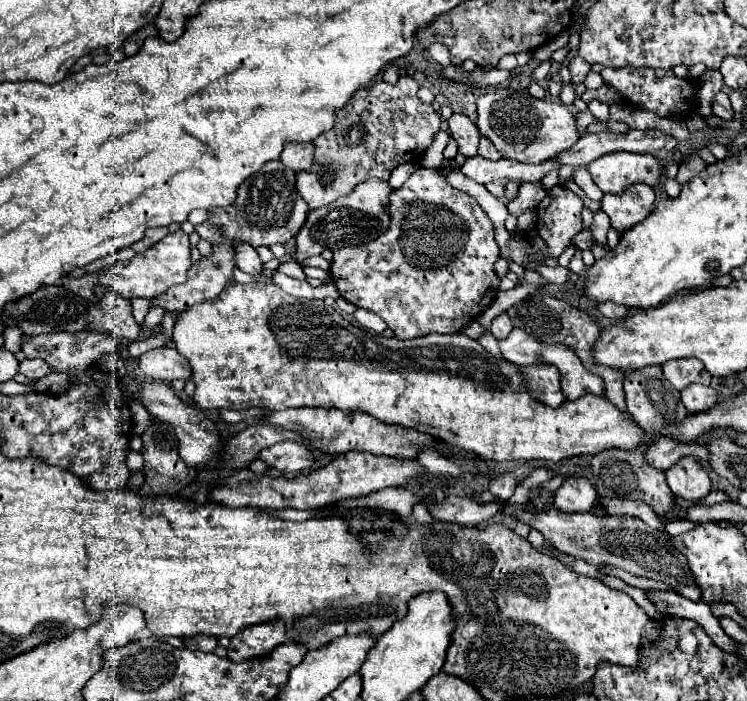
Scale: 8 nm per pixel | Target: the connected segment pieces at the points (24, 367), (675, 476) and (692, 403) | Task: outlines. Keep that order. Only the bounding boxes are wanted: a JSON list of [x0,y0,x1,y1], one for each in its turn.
[[19,358,51,380],[665,456,711,500],[681,384,717,414]]

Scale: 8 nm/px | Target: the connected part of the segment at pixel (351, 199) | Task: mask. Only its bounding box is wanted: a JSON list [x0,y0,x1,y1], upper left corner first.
[295,180,391,262]

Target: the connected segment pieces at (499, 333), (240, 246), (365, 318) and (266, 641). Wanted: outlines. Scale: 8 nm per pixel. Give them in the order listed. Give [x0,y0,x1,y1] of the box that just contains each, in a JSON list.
[[489,314,513,338],[235,242,263,274],[355,310,387,334],[227,620,285,662]]

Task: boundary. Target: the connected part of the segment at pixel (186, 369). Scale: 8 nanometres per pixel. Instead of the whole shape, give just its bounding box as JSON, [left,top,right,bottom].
[139,346,191,380]

